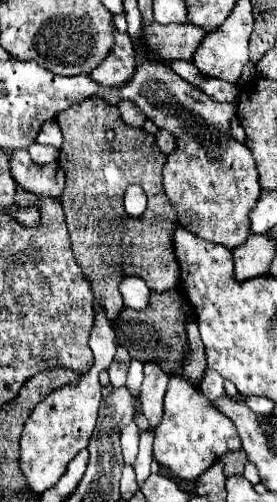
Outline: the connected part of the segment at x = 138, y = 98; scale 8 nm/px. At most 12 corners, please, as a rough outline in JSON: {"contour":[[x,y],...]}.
{"contour":[[139,59],[107,105],[135,103],[177,137],[163,187],[177,221],[235,249],[259,173],[215,101]]}

